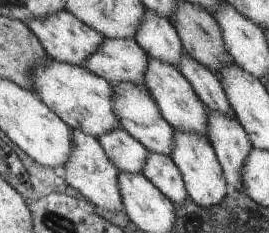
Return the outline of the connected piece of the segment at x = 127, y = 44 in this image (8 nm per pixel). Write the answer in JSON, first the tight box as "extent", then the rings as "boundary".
{"extent":[86,38,148,84],"boundary":[[[133,38],[105,39],[102,48],[86,62],[86,69],[110,84],[142,83],[148,67],[148,56]]]}

